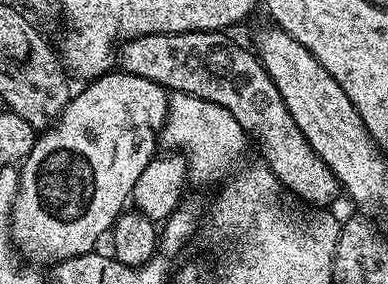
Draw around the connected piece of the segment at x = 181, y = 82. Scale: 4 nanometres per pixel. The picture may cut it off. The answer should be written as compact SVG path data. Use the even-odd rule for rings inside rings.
M211 31L143 35L141 38L124 41L118 49L117 61L119 60L118 65L122 71L157 82L169 92L189 93L194 97L225 106L225 110L229 110L229 114L233 114L233 118L241 122L243 131L248 137L252 141L259 140L259 148L263 151L262 163L270 168L271 173L286 191L288 188L301 199L319 204L315 206L331 206L335 195L340 195L341 192L339 179L332 174L329 166L325 166L323 159L311 149L309 142L301 134L297 122L293 122L293 114L289 114L277 86L273 86L258 55L254 51L246 52L239 44L227 44L226 36L228 35L223 32Z

